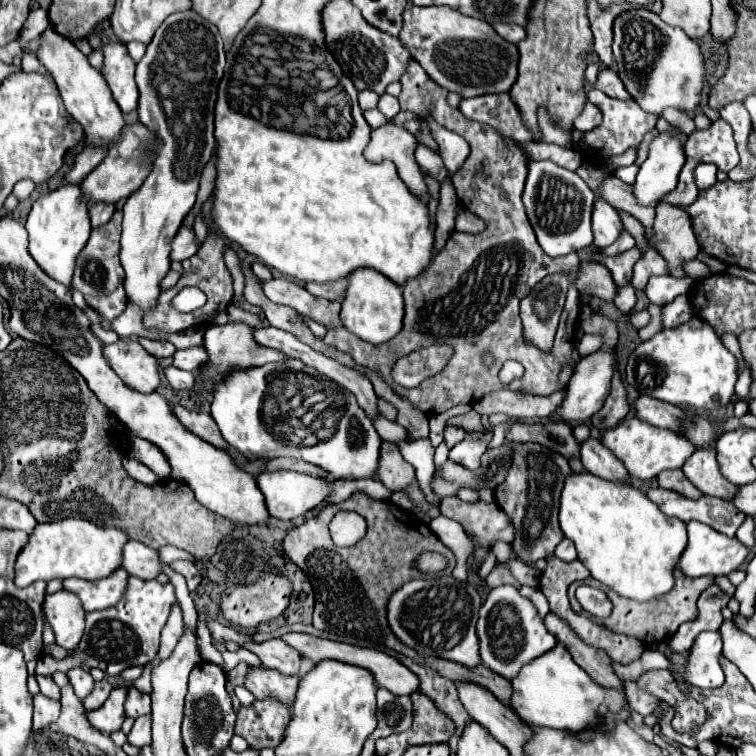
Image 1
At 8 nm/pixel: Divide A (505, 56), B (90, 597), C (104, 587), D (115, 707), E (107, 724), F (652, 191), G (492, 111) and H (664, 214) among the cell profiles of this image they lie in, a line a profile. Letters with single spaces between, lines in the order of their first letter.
A
B C
D E
F
G
H

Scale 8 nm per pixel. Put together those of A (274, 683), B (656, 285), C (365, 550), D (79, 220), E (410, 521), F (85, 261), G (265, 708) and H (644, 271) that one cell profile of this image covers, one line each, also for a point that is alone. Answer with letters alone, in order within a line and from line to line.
A
B
C E
D
F
G
H

